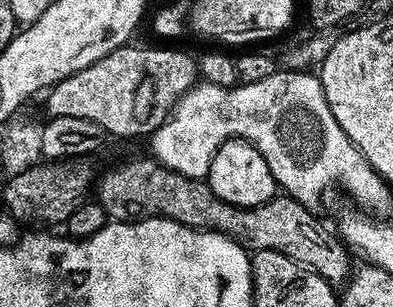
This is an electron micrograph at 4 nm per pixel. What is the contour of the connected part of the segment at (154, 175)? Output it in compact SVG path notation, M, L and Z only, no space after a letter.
M156 159L148 160L133 161L130 165L111 169L102 181L100 178L96 182L96 200L109 219L132 222L156 217L171 219L206 233L221 233L232 241L238 241L246 251L279 251L295 259L295 263L318 273L328 285L344 287L349 284L353 274L349 246L340 236L329 238L328 231L316 217L318 214L295 198L278 195L266 205L241 209L219 199L208 180L176 173Z

